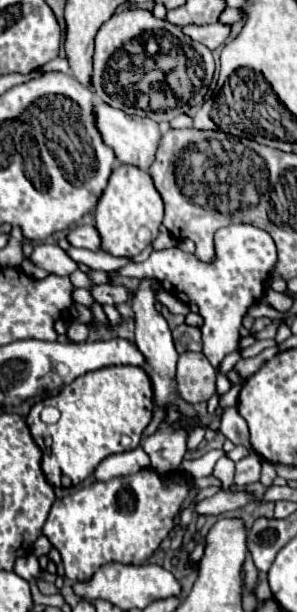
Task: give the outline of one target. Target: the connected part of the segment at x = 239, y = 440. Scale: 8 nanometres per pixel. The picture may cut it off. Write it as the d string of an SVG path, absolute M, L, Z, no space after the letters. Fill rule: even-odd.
M226 408L222 414L222 424L220 424L222 434L232 440L234 444L242 444L248 448L251 455L256 455L255 451L250 444L250 434L248 434L248 426L246 420L238 414L236 408Z

